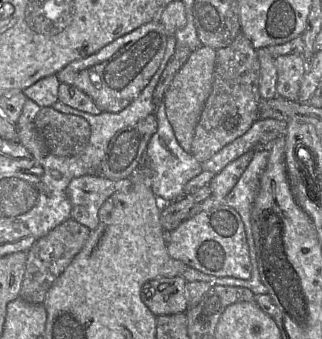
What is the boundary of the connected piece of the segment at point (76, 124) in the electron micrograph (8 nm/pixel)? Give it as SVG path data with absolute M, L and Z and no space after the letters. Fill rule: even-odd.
M52 106L41 107L35 126L42 136L47 150L55 156L75 156L87 146L91 128L80 116L64 114Z

